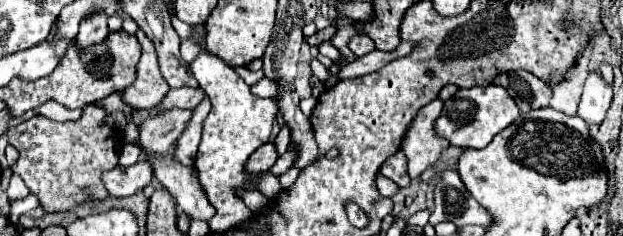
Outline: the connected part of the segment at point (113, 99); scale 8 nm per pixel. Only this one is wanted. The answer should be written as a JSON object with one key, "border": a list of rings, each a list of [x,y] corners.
{"border":[[[117,91],[117,93],[113,93],[111,97],[107,97],[107,99],[101,99],[99,103],[103,103],[105,105],[105,109],[107,111],[123,111],[127,117],[131,117],[133,115],[133,107],[129,107],[125,101],[123,101],[123,91]]]}

